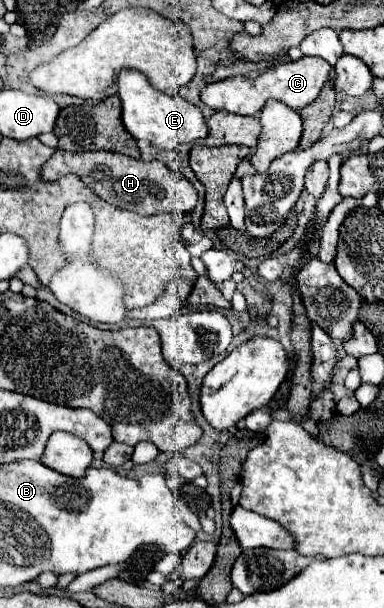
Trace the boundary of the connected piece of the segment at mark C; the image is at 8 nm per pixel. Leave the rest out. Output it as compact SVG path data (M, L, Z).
M301 57L299 61L275 65L273 69L261 73L259 77L229 77L225 81L211 83L201 91L201 101L215 111L223 109L235 115L257 115L267 99L283 101L291 109L303 109L319 97L321 87L325 85L327 79L331 79L331 73L333 69L325 59Z

